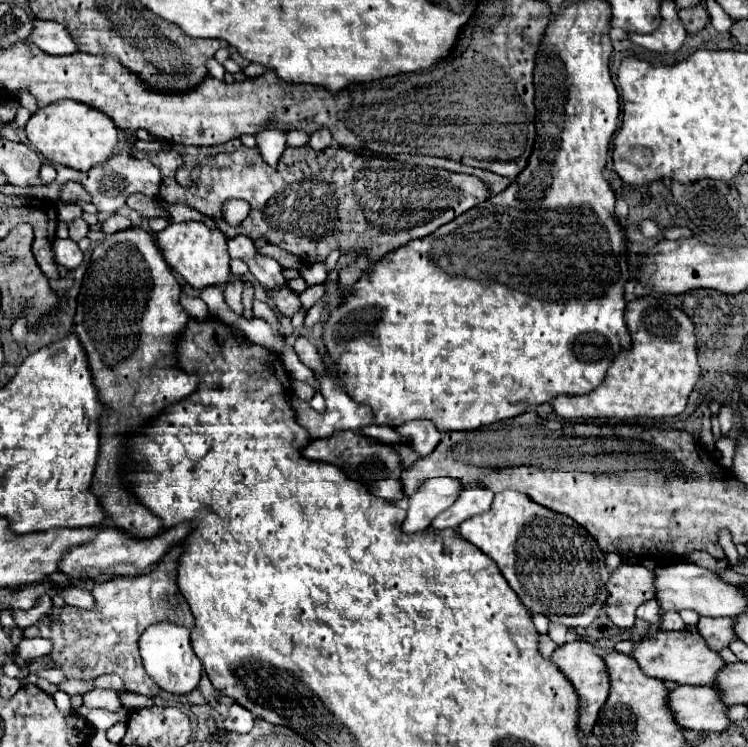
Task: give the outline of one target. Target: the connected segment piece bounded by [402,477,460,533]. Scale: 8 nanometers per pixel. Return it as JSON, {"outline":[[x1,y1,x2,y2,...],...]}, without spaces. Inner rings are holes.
{"outline":[[438,477,424,481,418,491,408,499,408,513,402,523,404,533,416,533,430,525,430,521,452,501,456,501,460,493,460,483,450,477]]}

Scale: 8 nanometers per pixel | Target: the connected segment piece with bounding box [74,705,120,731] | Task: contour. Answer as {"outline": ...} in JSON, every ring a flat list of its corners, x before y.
{"outline":[[80,705,80,707,76,707,74,709,76,711,76,715,80,715,82,719,86,719,90,725,94,725,94,727,98,727,98,729,110,729,114,723,118,723,120,721,120,715,116,713,110,713,110,711,106,711,106,709,90,709,90,707,86,707,86,705]]}

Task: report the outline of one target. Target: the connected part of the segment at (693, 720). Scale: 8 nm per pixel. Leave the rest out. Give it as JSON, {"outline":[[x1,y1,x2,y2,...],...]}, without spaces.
{"outline":[[682,685,674,691,670,691,670,709,674,711,676,723,684,729,694,729,694,731,726,731,728,725,732,723,728,719,728,705,722,701,722,691,716,687,690,687]]}

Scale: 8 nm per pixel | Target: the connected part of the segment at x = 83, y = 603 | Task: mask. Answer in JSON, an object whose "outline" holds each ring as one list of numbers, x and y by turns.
{"outline":[[64,587,60,591,60,595,64,597,64,601,68,605,74,605,74,607,80,607,80,609,92,609,92,607,96,607,96,599,84,587,68,587,68,589]]}

